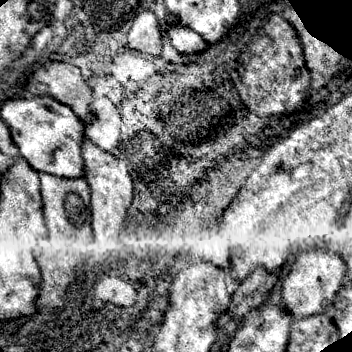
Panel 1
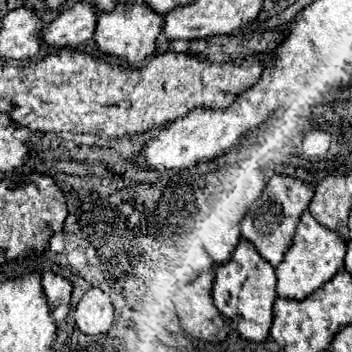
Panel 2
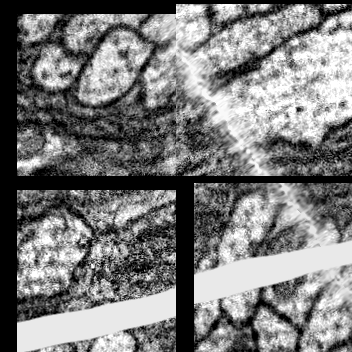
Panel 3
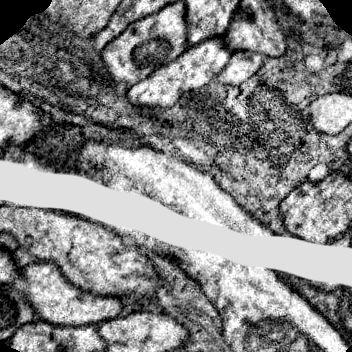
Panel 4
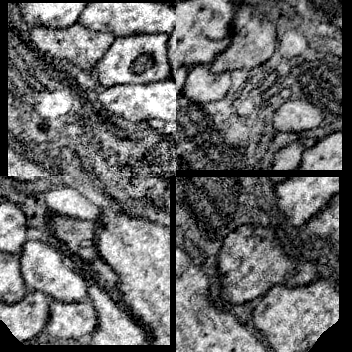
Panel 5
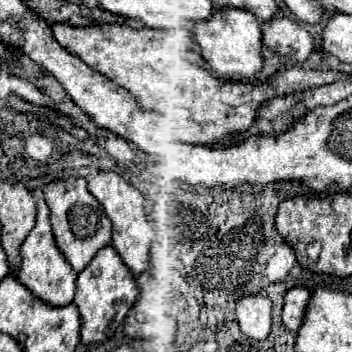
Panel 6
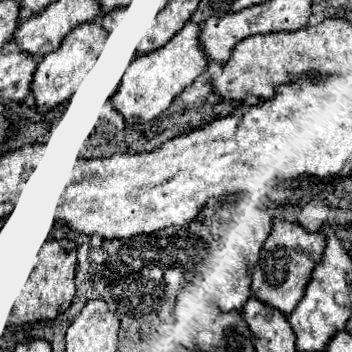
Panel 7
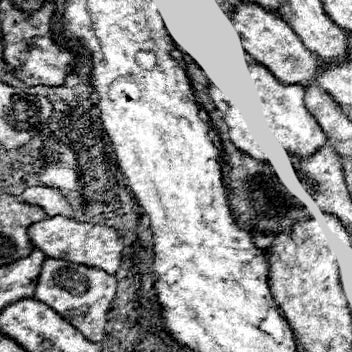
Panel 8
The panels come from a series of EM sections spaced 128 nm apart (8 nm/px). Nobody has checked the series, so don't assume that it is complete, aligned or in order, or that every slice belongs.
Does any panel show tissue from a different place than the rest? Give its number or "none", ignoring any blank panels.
none

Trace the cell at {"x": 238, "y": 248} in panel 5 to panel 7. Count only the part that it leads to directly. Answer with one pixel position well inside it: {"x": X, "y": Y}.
{"x": 44, "y": 286}

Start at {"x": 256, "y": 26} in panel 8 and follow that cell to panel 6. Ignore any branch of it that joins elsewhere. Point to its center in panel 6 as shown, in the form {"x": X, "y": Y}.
{"x": 231, "y": 40}

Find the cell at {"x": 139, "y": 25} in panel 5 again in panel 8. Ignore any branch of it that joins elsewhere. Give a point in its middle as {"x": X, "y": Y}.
{"x": 31, "y": 323}

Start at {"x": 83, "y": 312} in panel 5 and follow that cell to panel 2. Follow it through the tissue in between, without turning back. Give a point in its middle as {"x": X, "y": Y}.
{"x": 76, "y": 24}

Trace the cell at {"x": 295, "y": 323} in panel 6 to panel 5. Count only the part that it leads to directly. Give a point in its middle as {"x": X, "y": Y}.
{"x": 285, "y": 159}

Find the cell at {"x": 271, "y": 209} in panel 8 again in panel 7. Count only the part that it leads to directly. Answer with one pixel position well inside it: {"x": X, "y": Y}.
{"x": 289, "y": 11}

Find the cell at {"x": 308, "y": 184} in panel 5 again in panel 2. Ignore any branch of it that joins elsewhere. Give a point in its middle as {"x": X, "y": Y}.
{"x": 9, "y": 349}

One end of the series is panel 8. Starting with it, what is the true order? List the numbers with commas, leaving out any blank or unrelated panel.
8, 7, 3, 4, 6, 2, 1, 5

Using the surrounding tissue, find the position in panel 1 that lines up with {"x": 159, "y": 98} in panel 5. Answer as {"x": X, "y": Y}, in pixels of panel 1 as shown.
{"x": 110, "y": 198}

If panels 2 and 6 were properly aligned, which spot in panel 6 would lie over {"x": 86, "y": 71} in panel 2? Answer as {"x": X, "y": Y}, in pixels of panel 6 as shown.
{"x": 259, "y": 71}

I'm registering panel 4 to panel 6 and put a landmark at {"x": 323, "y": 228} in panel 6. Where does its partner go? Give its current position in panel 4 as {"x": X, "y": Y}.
{"x": 319, "y": 225}

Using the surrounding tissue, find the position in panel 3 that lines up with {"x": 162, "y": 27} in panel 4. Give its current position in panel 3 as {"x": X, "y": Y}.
{"x": 299, "y": 286}

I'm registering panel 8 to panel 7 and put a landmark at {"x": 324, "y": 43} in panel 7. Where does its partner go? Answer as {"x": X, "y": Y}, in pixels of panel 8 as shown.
{"x": 318, "y": 308}

